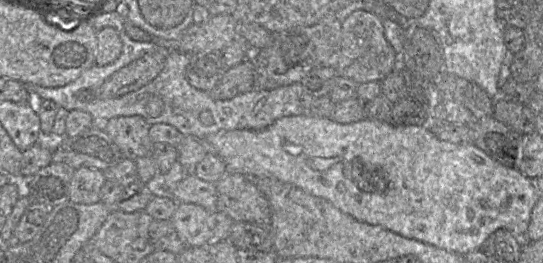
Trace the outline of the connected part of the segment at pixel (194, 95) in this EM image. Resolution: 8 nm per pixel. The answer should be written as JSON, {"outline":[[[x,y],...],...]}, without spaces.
{"outline":[[[119,19],[119,29],[116,30],[122,41],[122,51],[119,58],[106,66],[94,65],[85,70],[76,80],[61,87],[42,87],[35,84],[24,84],[36,100],[51,100],[67,111],[82,110],[92,117],[92,127],[105,130],[108,121],[113,117],[139,115],[149,125],[166,123],[174,126],[184,136],[193,135],[200,140],[219,131],[230,130],[262,130],[276,120],[297,116],[304,113],[300,103],[300,94],[304,92],[300,83],[280,86],[271,90],[253,88],[248,92],[238,94],[229,100],[215,100],[209,92],[199,90],[189,84],[186,79],[186,67],[189,64],[189,54],[171,50],[167,53],[162,71],[150,82],[138,90],[111,99],[85,99],[86,90],[97,89],[105,80],[132,62],[136,50],[143,49],[145,44],[132,40],[124,29],[125,19]]]}

